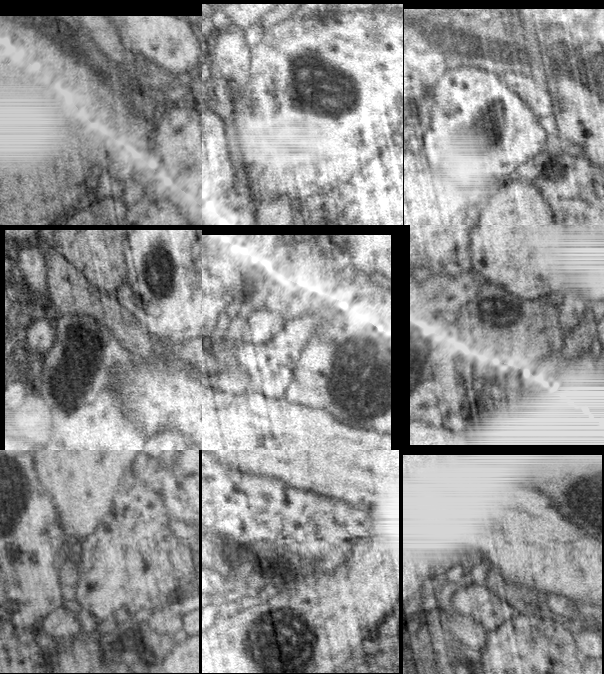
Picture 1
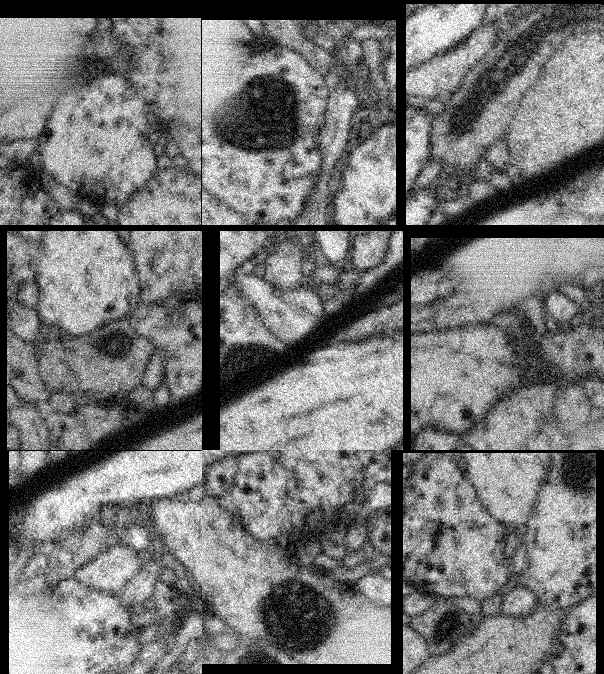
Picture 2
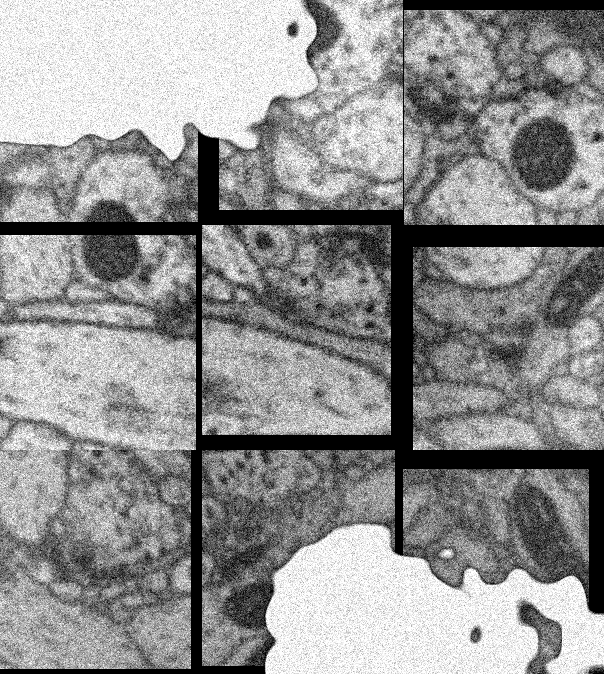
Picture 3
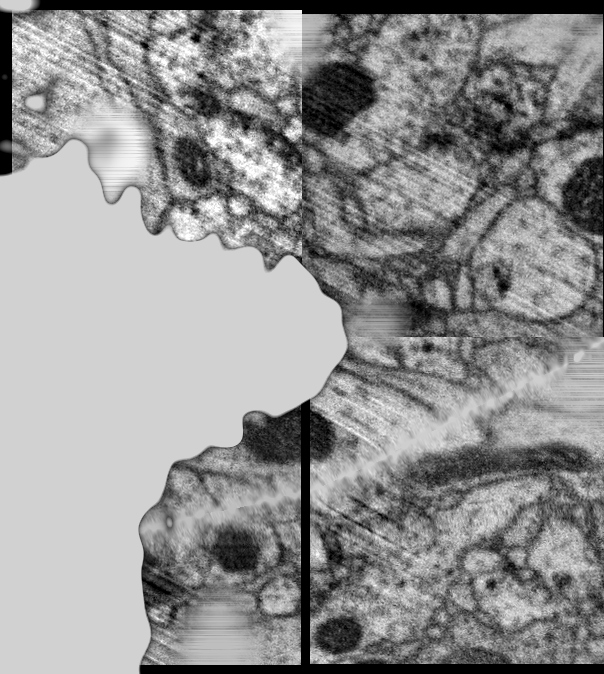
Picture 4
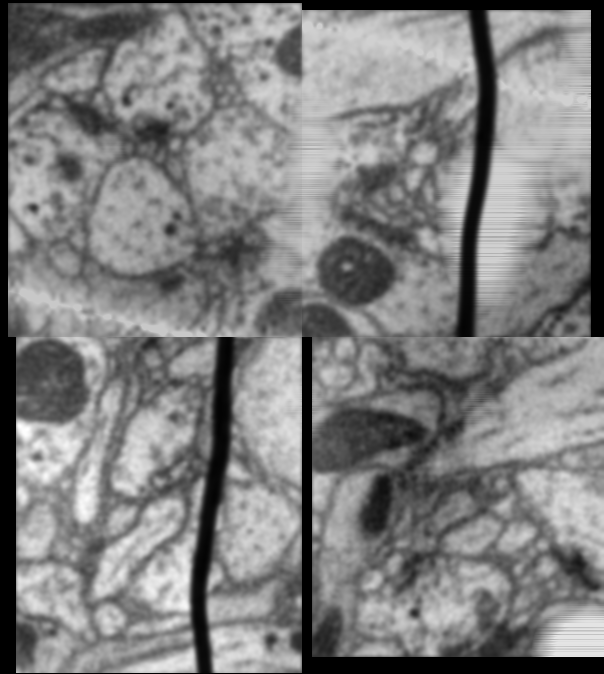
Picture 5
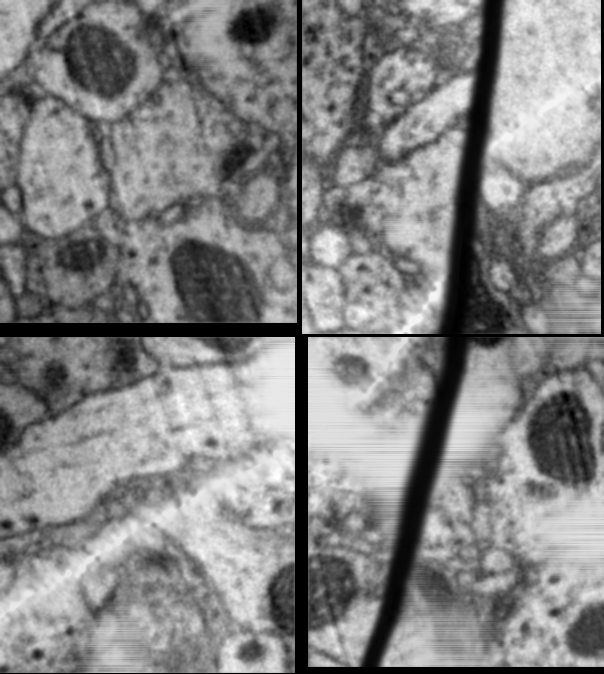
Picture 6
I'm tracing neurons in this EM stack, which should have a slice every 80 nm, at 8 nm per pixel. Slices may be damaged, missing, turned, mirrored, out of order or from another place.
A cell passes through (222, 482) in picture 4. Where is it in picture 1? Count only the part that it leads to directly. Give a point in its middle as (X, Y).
(169, 448)

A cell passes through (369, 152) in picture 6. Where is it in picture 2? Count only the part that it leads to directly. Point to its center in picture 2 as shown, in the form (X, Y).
(367, 250)

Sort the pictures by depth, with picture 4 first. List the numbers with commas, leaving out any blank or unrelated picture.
4, 3, 5, 2, 1, 6

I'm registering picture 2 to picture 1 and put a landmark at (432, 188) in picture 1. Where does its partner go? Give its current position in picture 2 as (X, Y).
(154, 211)

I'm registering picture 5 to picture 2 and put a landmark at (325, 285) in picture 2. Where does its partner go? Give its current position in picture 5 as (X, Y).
(78, 559)

